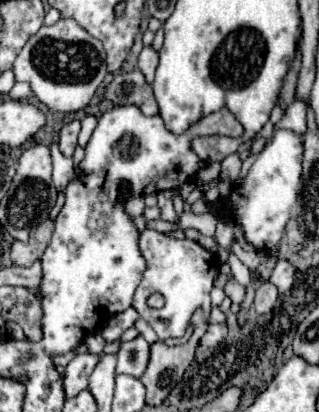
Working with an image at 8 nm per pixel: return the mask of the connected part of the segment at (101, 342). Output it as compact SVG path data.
M90 332L88 336L84 336L82 342L86 344L88 354L102 354L102 350L104 350L104 346L106 346L106 340L104 340L98 332Z

